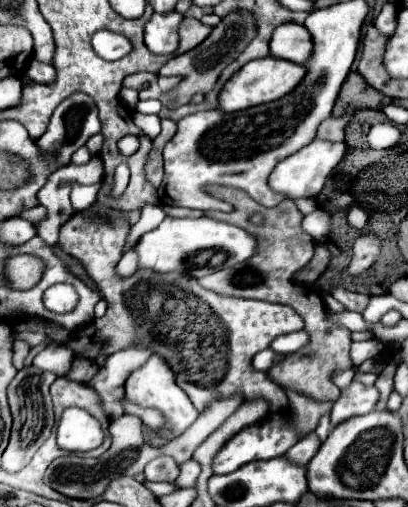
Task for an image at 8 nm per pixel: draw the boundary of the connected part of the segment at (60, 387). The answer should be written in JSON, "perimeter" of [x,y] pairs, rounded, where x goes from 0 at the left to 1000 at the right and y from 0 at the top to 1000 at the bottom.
{"perimeter":[[[145,744],[145,748],[130,755],[130,799],[135,799],[137,832],[115,870],[135,866],[135,874],[140,874],[135,860],[145,819],[150,819],[164,803],[213,807],[238,830],[267,830],[267,826],[257,822],[257,815],[248,811],[248,803],[243,803],[243,783],[238,783],[238,775],[233,775],[223,763],[213,763],[208,755],[169,751],[164,744]]]}

